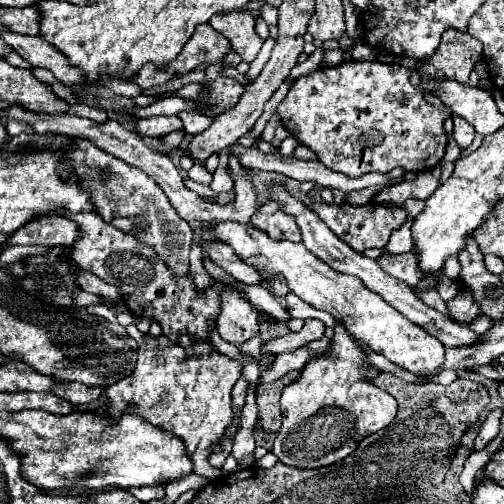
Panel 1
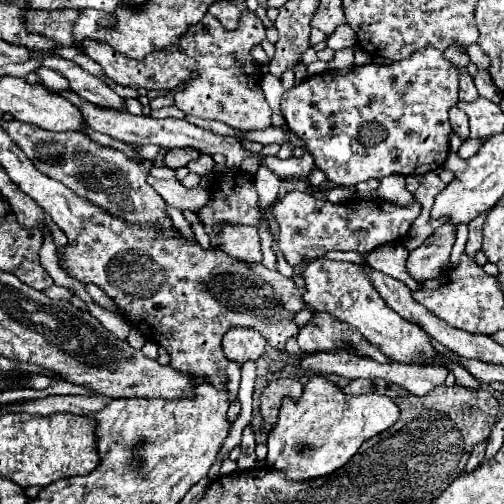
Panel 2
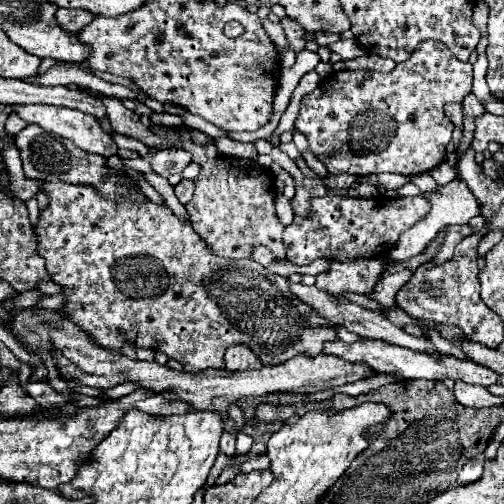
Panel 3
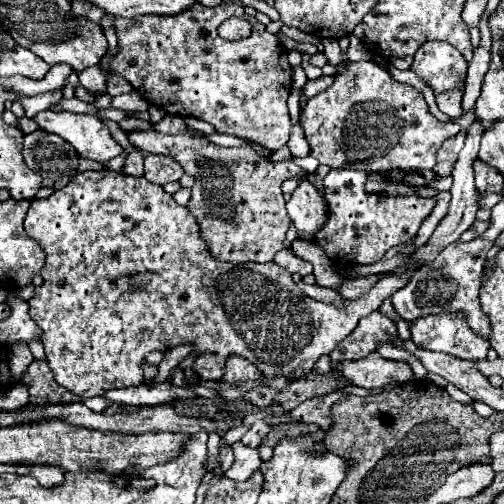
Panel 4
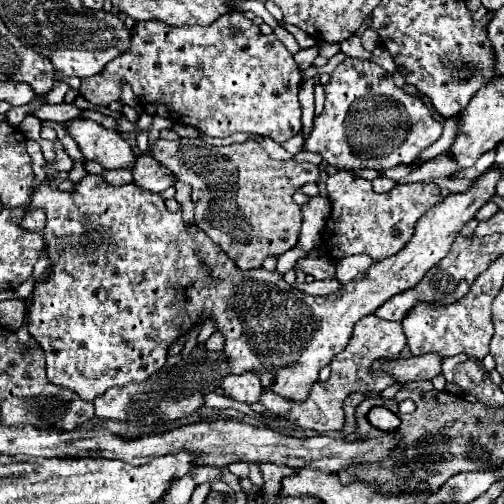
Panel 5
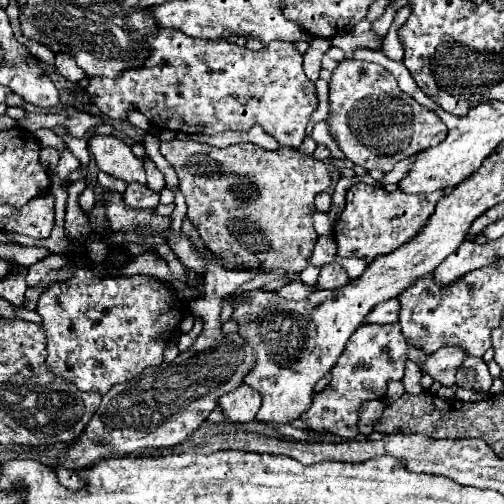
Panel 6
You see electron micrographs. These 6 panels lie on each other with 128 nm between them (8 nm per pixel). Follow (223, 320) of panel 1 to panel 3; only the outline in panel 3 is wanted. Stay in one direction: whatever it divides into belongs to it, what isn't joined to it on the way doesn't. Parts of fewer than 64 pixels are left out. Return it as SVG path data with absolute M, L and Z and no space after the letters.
M234 344L226 350L224 362L228 370L248 370L248 368L260 368L262 360L256 356L248 346L244 344Z

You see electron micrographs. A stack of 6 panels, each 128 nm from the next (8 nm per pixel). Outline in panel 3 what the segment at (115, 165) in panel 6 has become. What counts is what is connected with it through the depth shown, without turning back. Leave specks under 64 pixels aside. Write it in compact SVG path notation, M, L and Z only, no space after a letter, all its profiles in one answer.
M12 104L12 110L28 124L38 124L42 126L46 132L52 132L56 136L64 136L68 140L72 140L78 148L84 148L86 152L92 154L102 154L102 156L112 156L118 152L118 146L114 144L112 136L108 136L100 124L96 122L94 116L88 116L84 112L76 112L72 108L64 108L64 106L48 106L48 104Z

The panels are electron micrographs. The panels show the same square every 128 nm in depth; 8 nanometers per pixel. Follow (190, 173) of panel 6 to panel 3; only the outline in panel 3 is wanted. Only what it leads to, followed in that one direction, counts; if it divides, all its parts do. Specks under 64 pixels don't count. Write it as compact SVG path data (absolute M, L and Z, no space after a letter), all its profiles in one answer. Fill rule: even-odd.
M98 94L96 96L104 106L106 106L106 112L108 112L108 118L110 118L110 124L116 132L120 134L126 134L126 136L132 136L136 140L142 140L146 146L150 148L156 148L156 140L152 140L152 136L148 136L148 128L140 122L140 118L128 110L120 98L114 98L114 96L102 96ZM186 148L192 152L192 162L202 166L196 178L196 190L192 202L186 204L190 222L208 248L224 258L250 258L250 250L256 244L268 246L276 258L286 256L282 244L284 224L274 210L274 176L256 162L238 162L218 154L216 148Z

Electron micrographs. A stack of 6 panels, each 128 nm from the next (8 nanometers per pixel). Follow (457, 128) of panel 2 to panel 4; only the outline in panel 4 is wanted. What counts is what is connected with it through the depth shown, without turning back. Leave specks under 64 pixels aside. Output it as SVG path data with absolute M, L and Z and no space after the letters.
M444 92L436 96L438 108L452 120L462 116L462 92Z

